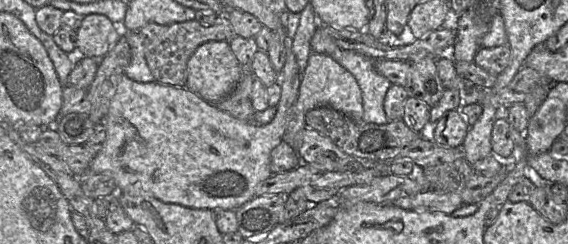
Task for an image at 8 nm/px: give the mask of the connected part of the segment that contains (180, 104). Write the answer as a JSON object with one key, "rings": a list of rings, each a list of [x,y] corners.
{"rings":[[[287,35],[286,61],[277,77],[282,90],[281,97],[273,120],[265,125],[238,120],[186,87],[157,81],[141,83],[122,75],[102,123],[106,131],[105,144],[94,156],[89,170],[110,174],[115,180],[117,191],[123,193],[149,194],[164,203],[196,209],[237,210],[254,197],[257,185],[272,175],[271,152],[284,141],[291,108],[296,102],[301,83],[301,72],[292,50],[292,42]]]}

